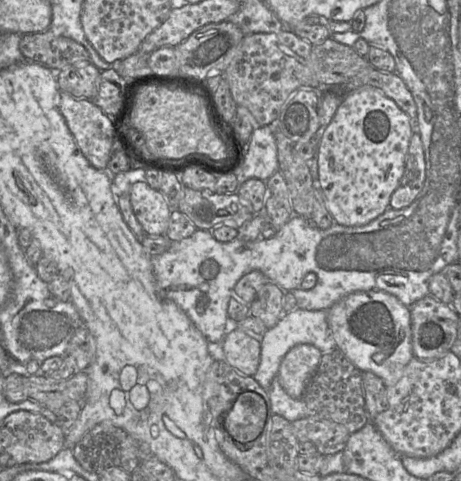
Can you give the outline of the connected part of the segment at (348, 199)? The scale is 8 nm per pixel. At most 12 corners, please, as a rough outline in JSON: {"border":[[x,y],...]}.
{"border":[[342,97],[317,148],[334,223],[364,226],[404,174],[409,116]]}

